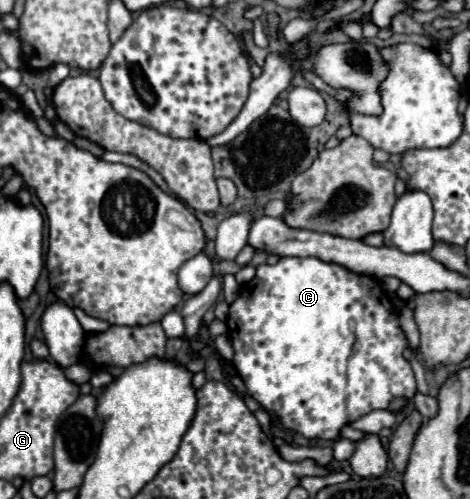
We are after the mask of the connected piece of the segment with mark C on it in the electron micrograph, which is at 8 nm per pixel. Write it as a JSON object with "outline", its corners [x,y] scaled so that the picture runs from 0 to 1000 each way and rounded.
{"outline":[[[655,515],[655,519],[596,519],[583,531],[553,531],[545,539],[549,551],[540,551],[540,559],[528,567],[532,579],[519,575],[519,607],[515,611],[489,611],[489,627],[485,627],[485,667],[489,671],[506,671],[506,675],[489,675],[494,695],[498,695],[498,735],[506,739],[528,788],[553,808],[553,816],[562,816],[566,824],[587,832],[587,856],[600,864],[626,864],[660,884],[681,880],[681,884],[723,884],[728,880],[728,856],[762,844],[766,836],[783,832],[796,820],[826,820],[830,808],[838,800],[864,800],[864,808],[877,804],[881,788],[885,788],[885,760],[881,760],[881,743],[872,735],[872,727],[855,715],[860,699],[868,695],[868,679],[851,655],[847,643],[847,623],[838,623],[838,607],[826,595],[826,587],[813,579],[813,571],[800,567],[796,555],[783,551],[757,551],[723,531],[706,531],[706,527],[689,527],[681,519]]]}

